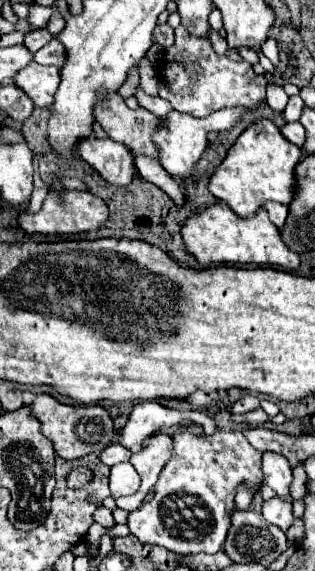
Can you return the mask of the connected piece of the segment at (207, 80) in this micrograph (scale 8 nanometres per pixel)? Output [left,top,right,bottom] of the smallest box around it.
[158,26,266,118]

